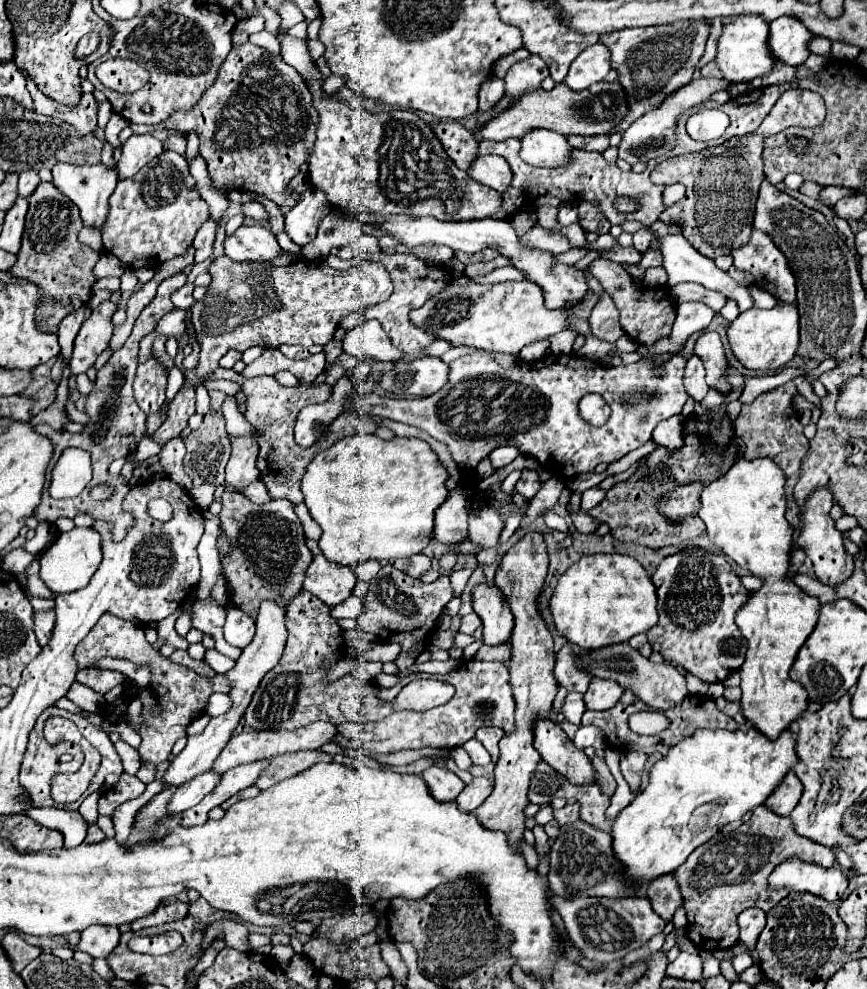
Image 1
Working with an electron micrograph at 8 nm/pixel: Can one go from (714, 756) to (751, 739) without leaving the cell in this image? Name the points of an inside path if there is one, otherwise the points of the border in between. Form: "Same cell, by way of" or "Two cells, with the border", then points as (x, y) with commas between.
Same cell, by way of (717, 752)

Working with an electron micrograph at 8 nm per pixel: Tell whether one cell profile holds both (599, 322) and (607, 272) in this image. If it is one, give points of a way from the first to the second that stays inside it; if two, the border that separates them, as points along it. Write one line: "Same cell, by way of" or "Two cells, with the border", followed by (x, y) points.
Two cells, with the border (605, 291), (614, 299), (616, 308), (619, 310), (620, 326), (624, 329), (625, 335)

